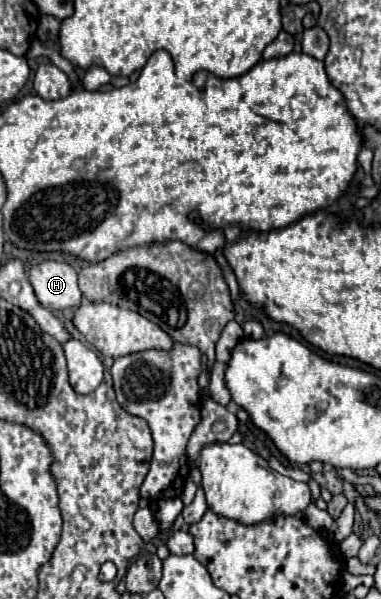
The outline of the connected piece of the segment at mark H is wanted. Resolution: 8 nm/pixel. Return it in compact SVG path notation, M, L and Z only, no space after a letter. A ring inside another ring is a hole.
M45 260L29 270L29 282L43 308L65 310L81 304L77 272L65 262Z

